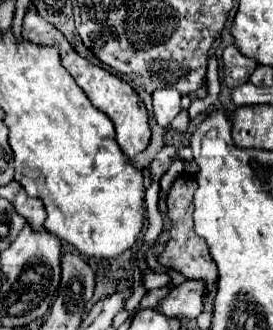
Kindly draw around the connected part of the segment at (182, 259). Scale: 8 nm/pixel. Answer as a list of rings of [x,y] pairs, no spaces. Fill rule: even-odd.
[[[181,175],[173,181],[169,193],[167,193],[167,207],[169,207],[169,219],[173,223],[171,237],[165,245],[165,251],[159,253],[157,261],[161,267],[171,267],[179,271],[185,279],[201,279],[205,281],[205,297],[209,297],[215,291],[217,281],[217,265],[209,253],[209,247],[203,237],[199,237],[193,231],[193,193],[197,189],[197,181],[191,175]]]

